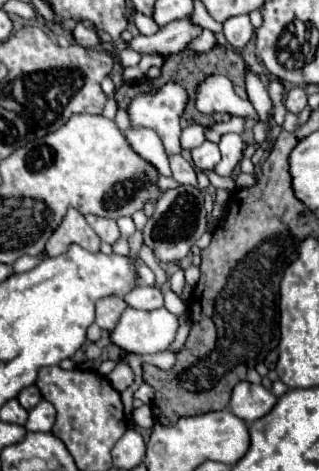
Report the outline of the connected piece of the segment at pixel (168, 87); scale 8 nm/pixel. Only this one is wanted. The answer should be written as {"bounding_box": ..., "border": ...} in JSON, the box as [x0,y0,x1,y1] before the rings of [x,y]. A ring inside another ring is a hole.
{"bounding_box":[128,83,186,155],"border":[[[166,83],[156,93],[136,95],[128,105],[130,125],[148,127],[158,133],[166,155],[180,153],[180,117],[186,109],[186,89],[180,83]]]}

